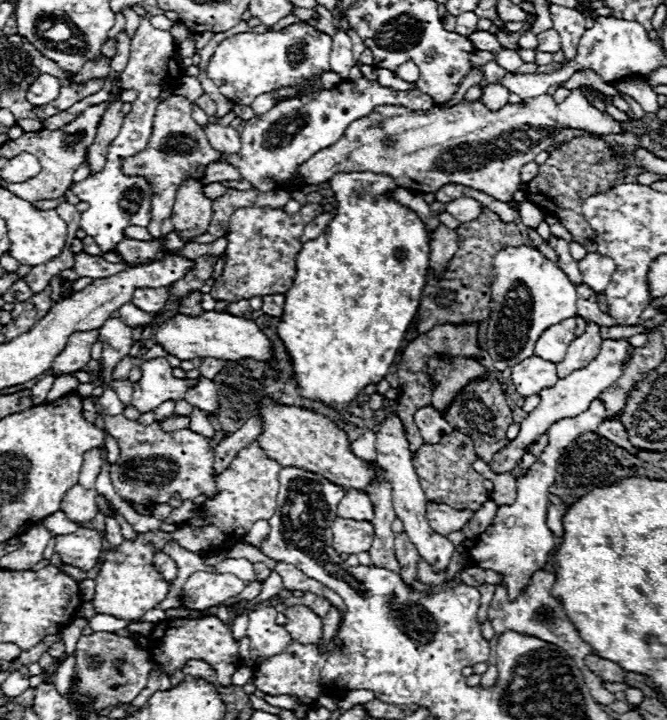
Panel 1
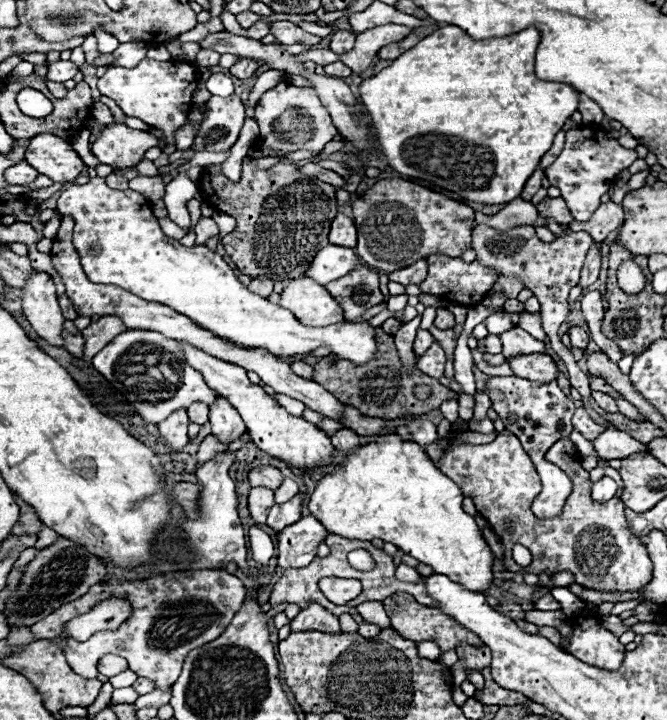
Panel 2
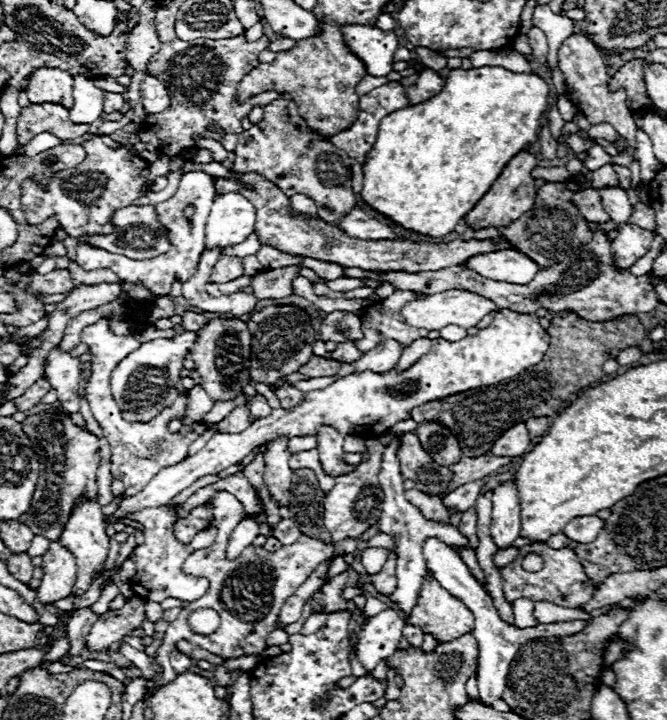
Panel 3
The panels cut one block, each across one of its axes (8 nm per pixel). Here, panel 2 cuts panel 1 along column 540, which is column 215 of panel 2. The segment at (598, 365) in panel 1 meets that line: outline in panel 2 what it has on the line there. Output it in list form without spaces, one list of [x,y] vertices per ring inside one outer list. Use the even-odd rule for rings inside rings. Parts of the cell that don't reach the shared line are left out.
[[[214,392],[214,396],[216,396],[214,404],[208,404],[212,434],[218,436],[220,442],[230,444],[230,442],[238,440],[246,432],[246,426],[244,426],[242,418],[238,416],[238,412],[230,406],[228,400],[222,400],[218,396],[218,392]]]

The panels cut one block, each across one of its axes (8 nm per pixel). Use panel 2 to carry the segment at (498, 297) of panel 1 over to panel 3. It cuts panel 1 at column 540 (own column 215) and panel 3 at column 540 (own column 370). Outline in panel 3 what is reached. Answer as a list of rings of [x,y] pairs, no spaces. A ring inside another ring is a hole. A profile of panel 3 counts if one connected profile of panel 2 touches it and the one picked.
[[[500,310],[492,324],[478,330],[474,336],[466,336],[458,342],[448,342],[442,338],[434,340],[430,352],[422,356],[418,362],[414,362],[408,370],[396,372],[394,368],[378,374],[372,370],[354,372],[348,374],[334,384],[326,386],[324,390],[312,390],[306,394],[304,402],[298,408],[282,410],[274,408],[266,418],[260,418],[252,422],[244,432],[238,434],[216,434],[208,440],[208,444],[194,456],[170,466],[162,468],[150,484],[138,492],[136,496],[124,498],[118,512],[112,514],[112,520],[118,520],[120,516],[128,516],[130,512],[136,512],[138,508],[146,506],[158,506],[168,504],[178,492],[188,488],[192,482],[196,482],[200,476],[216,474],[240,460],[244,460],[256,446],[266,444],[268,440],[274,440],[274,436],[286,434],[286,436],[314,436],[318,430],[318,424],[330,424],[346,434],[358,434],[358,436],[380,436],[390,426],[408,420],[412,408],[422,406],[426,402],[446,398],[458,392],[466,392],[480,386],[492,386],[506,378],[518,376],[522,370],[538,364],[548,348],[548,334],[538,324],[538,316],[534,314],[518,314],[512,310]]]

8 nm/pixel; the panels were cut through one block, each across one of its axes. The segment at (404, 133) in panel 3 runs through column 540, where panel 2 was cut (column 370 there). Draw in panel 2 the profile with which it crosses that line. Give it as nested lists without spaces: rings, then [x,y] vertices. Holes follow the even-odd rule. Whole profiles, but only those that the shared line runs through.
[[[442,26],[398,56],[392,66],[364,80],[360,98],[370,116],[376,142],[390,166],[402,176],[428,180],[452,190],[466,202],[504,204],[518,198],[554,136],[578,110],[580,102],[576,88],[536,78],[534,56],[538,44],[540,32],[534,26],[518,34],[486,40],[472,40],[458,26]]]

